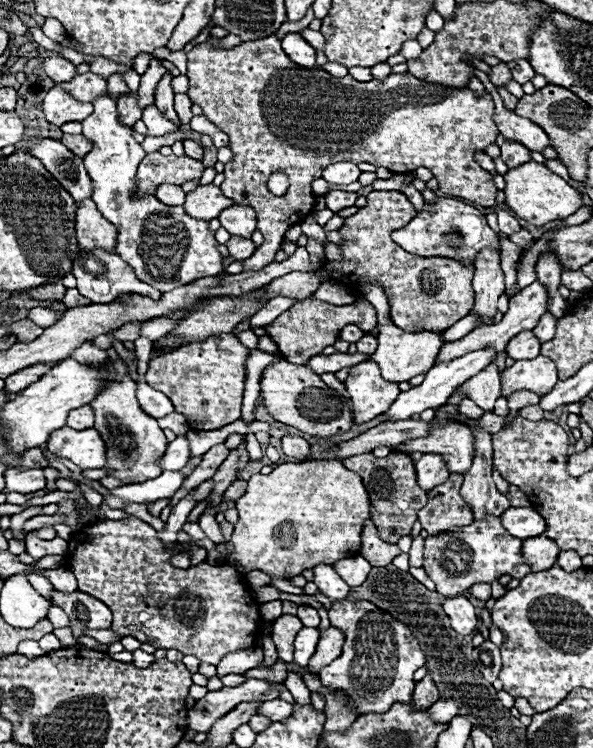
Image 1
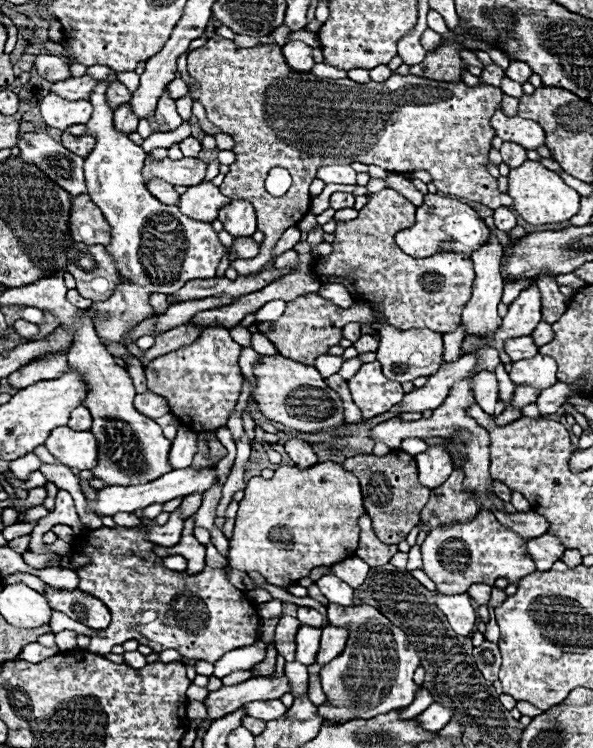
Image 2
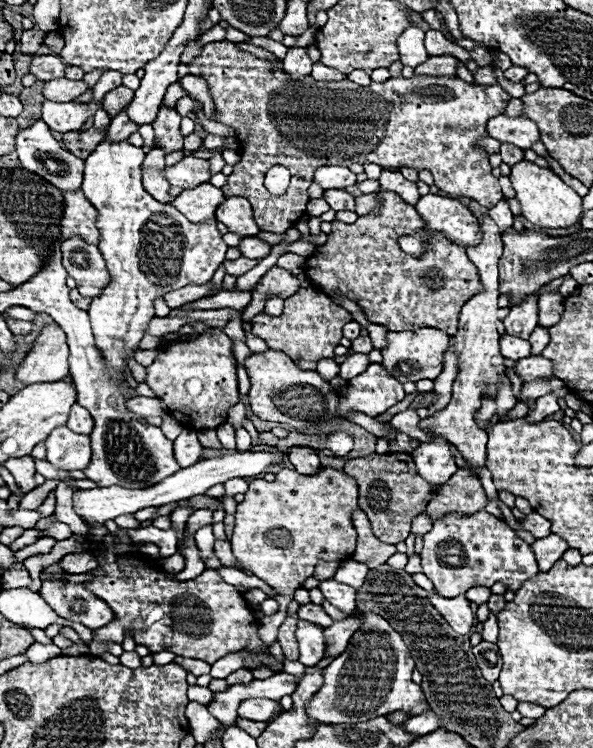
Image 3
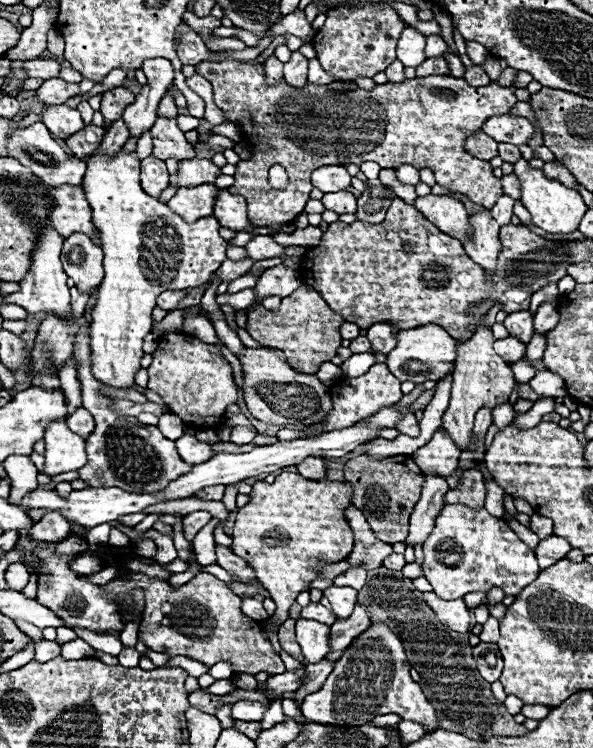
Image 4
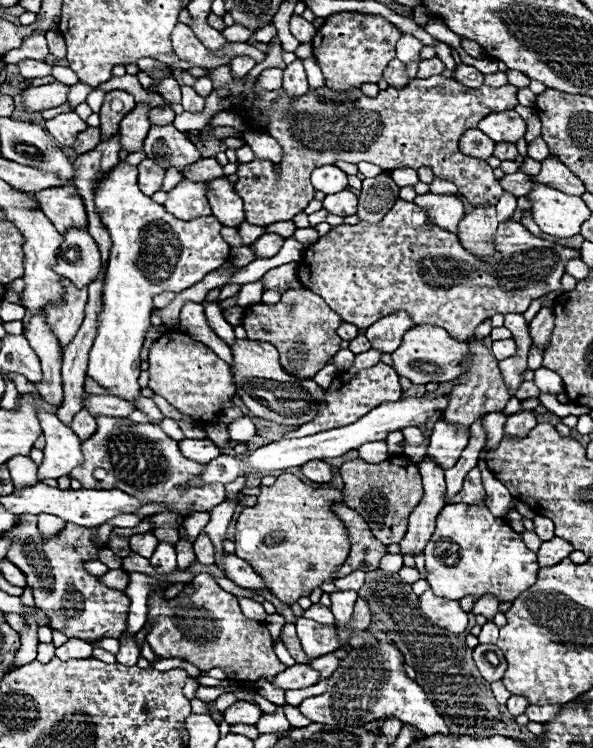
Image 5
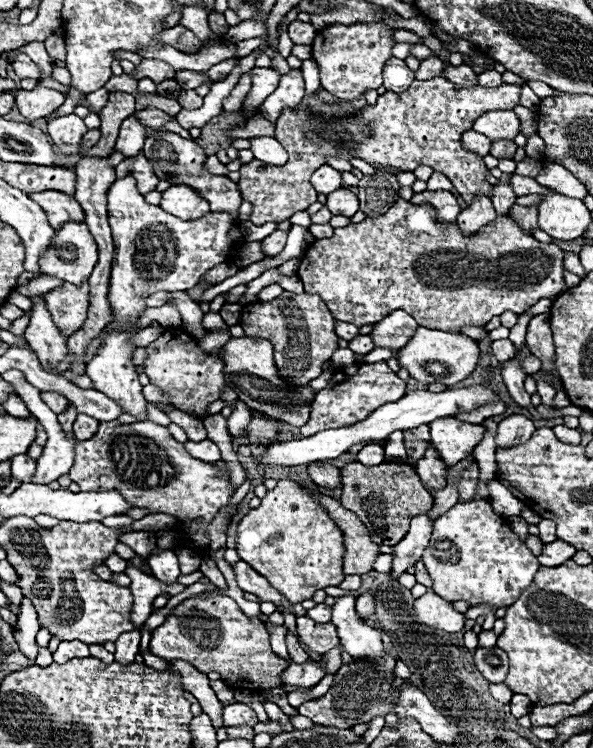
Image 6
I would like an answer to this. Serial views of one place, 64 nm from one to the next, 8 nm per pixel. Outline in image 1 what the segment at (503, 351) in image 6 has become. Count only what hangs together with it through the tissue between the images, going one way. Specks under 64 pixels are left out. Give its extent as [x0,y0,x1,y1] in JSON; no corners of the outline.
[508,330,540,360]

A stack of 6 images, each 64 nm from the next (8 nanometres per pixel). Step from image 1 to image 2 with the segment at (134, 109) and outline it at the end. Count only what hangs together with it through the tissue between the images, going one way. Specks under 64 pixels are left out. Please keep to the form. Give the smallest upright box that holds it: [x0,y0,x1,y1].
[114,102,138,134]

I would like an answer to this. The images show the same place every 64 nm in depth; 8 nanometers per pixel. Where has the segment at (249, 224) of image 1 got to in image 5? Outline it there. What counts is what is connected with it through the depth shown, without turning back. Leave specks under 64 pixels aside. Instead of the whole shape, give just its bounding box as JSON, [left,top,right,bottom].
[208,178,296,238]

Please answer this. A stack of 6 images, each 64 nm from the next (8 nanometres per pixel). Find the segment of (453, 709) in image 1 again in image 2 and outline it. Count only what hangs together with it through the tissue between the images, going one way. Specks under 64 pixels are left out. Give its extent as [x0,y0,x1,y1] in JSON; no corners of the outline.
[418,704,452,730]

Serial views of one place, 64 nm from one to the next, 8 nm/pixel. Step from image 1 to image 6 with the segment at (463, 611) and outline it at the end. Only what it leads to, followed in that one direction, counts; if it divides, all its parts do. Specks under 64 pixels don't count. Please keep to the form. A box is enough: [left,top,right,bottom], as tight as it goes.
[414,590,464,632]

